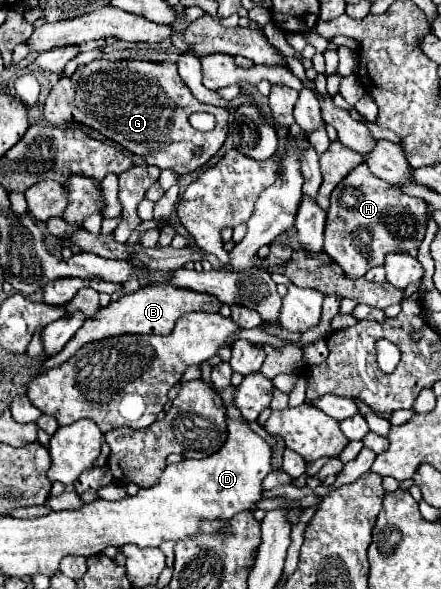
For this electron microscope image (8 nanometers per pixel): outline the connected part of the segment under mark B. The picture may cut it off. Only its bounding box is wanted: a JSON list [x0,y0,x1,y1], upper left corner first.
[44,285,222,369]

